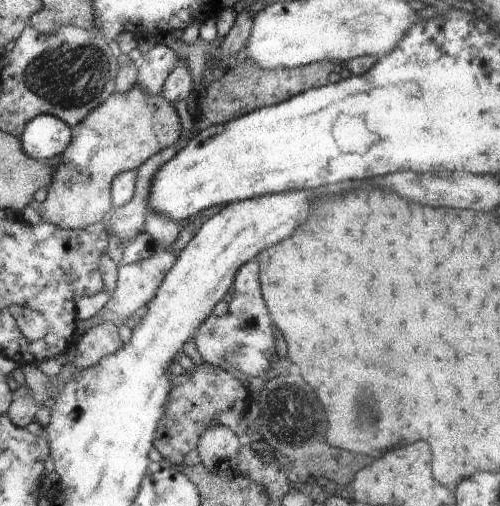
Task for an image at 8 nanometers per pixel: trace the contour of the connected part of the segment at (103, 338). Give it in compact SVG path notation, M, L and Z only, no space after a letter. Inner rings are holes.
M105 322L93 327L76 344L74 367L85 370L99 364L99 361L117 352L117 327Z

